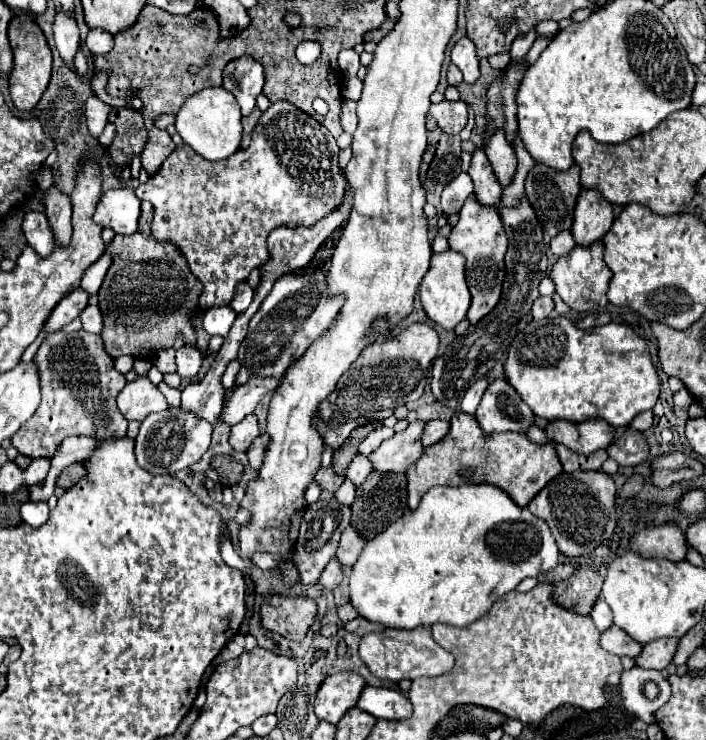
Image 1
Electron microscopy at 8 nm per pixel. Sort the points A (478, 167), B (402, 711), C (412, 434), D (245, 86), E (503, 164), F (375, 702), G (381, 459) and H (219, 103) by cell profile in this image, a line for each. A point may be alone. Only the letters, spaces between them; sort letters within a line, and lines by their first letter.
A
B F
C G
D
E
H

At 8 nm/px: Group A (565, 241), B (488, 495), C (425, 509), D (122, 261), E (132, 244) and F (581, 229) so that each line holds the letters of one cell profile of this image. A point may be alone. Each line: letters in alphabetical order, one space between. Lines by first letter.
A
B C
D E
F

